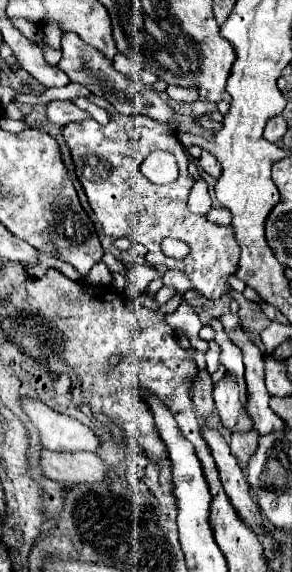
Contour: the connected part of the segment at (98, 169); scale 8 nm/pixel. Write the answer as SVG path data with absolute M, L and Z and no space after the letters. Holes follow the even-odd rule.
M89 96L89 100L113 114L109 124L101 126L93 118L85 122L71 122L63 128L63 136L73 154L77 178L81 180L87 192L89 206L93 208L103 232L111 238L127 236L135 242L145 244L149 250L149 264L165 264L169 268L183 270L197 292L201 292L209 300L219 300L231 290L227 278L237 270L239 244L231 226L211 224L207 216L191 214L187 210L189 188L195 184L195 180L187 172L187 154L185 150L181 150L173 128L143 114L117 114L113 106L107 104L107 100L101 100L99 96ZM155 150L171 152L175 156L179 166L179 178L175 182L159 186L143 176L141 162ZM163 238L177 238L185 242L191 248L191 260L167 258L161 250Z

